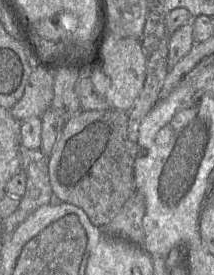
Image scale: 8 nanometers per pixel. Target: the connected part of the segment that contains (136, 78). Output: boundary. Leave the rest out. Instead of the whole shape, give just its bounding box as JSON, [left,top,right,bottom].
[90,32,147,112]

